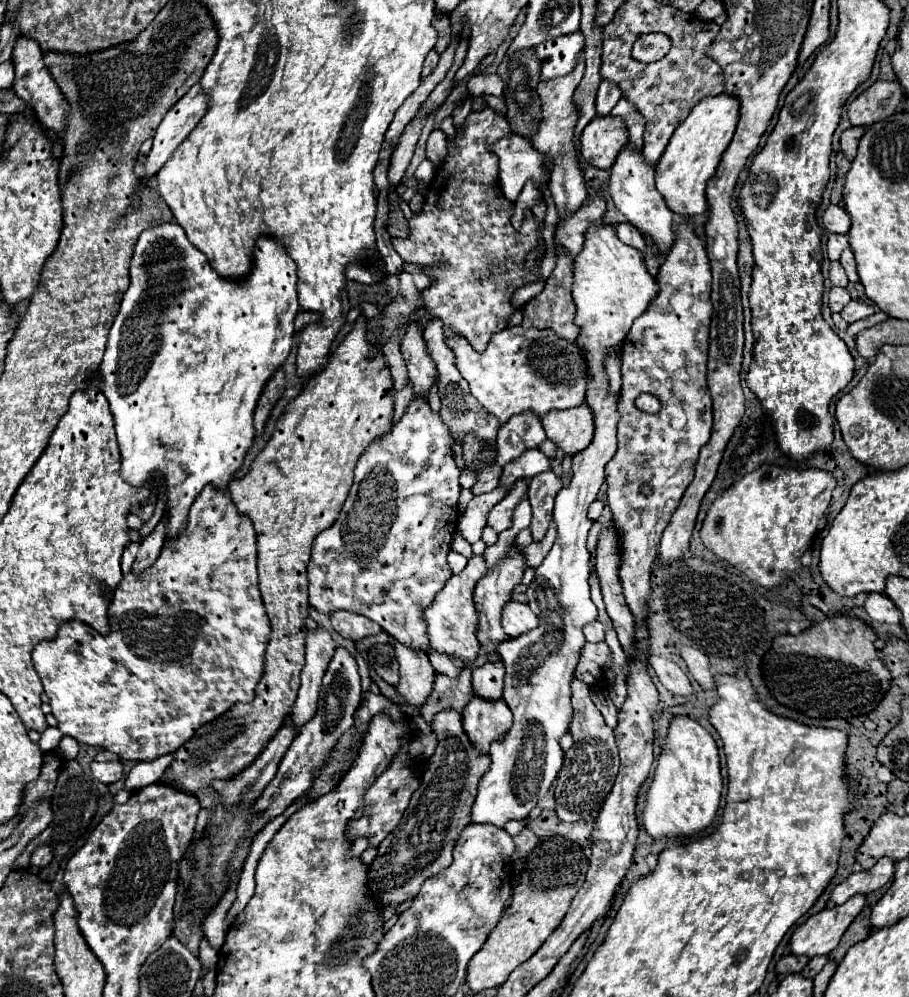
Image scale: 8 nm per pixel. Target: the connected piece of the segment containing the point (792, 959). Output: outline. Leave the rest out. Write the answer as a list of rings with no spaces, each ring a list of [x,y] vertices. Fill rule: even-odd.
[[[782,956],[776,964],[776,972],[780,976],[786,976],[786,974],[794,974],[794,972],[800,972],[804,966],[808,964],[808,958],[806,956]]]

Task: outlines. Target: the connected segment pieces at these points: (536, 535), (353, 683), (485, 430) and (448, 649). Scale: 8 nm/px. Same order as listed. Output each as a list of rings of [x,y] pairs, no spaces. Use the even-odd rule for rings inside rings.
[[[553,471],[538,474],[530,482],[528,498],[532,504],[532,512],[534,512],[530,532],[536,542],[544,538],[544,534],[552,522],[552,504],[554,504],[554,496],[560,488],[562,488],[562,480]]]
[[[336,648],[328,670],[322,678],[322,686],[320,686],[320,700],[318,700],[318,710],[316,714],[300,726],[296,738],[292,740],[288,752],[284,754],[278,772],[274,776],[274,780],[264,788],[262,796],[256,802],[256,814],[252,820],[250,830],[246,832],[252,840],[252,836],[256,836],[274,816],[282,814],[298,796],[302,796],[306,790],[310,790],[312,786],[312,774],[324,764],[328,752],[334,748],[336,740],[352,726],[352,714],[356,710],[356,706],[360,704],[360,694],[362,694],[362,686],[360,686],[360,674],[358,674],[358,664],[354,660],[354,656],[346,650],[346,648]]]
[[[430,320],[428,322],[428,326],[424,328],[424,342],[426,342],[428,354],[432,356],[432,360],[436,364],[436,370],[438,370],[438,396],[442,400],[442,408],[440,408],[438,414],[450,430],[452,444],[454,442],[464,442],[464,438],[468,434],[478,436],[480,440],[486,440],[484,444],[496,444],[496,432],[498,432],[500,424],[492,414],[484,412],[484,408],[480,408],[478,400],[470,394],[468,382],[462,378],[460,370],[456,368],[456,356],[444,342],[444,332],[440,328],[440,320]]]
[[[474,554],[468,558],[466,568],[460,574],[454,574],[446,580],[444,588],[436,594],[436,600],[432,606],[424,612],[424,620],[428,626],[428,640],[430,646],[442,654],[452,654],[462,658],[464,662],[472,662],[478,654],[478,638],[476,638],[476,626],[478,626],[478,612],[472,600],[472,588],[476,586],[476,580],[480,574],[484,574],[486,562],[482,554]]]

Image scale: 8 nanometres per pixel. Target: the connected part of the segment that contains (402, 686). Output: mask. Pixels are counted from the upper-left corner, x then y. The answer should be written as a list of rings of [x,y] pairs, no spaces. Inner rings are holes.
[[[390,638],[388,644],[392,646],[394,656],[400,664],[400,684],[396,686],[396,690],[408,704],[422,706],[434,684],[434,668],[428,656],[394,638]]]

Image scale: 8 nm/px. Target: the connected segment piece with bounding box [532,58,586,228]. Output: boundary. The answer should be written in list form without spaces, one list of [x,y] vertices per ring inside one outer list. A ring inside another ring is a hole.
[[[584,58],[578,60],[572,74],[538,84],[544,122],[540,122],[540,132],[538,132],[538,136],[532,138],[532,144],[538,152],[546,152],[554,162],[548,188],[550,188],[550,194],[554,198],[556,212],[558,212],[556,228],[560,228],[560,224],[564,224],[580,208],[580,204],[586,198],[584,172],[582,172],[580,164],[576,164],[576,148],[574,148],[574,142],[572,142],[572,128],[576,124],[576,108],[572,104],[572,94],[576,90],[576,84],[582,80],[582,74],[584,74]]]

